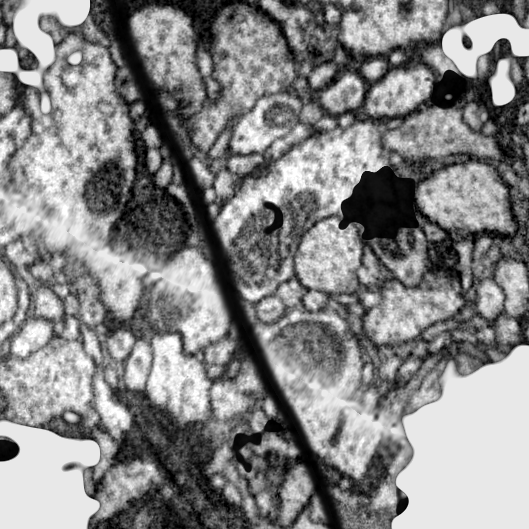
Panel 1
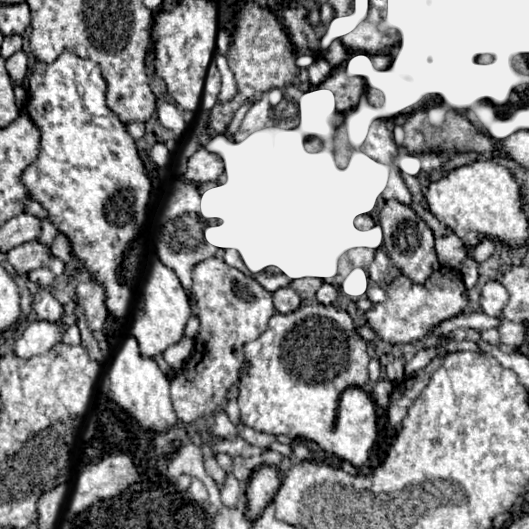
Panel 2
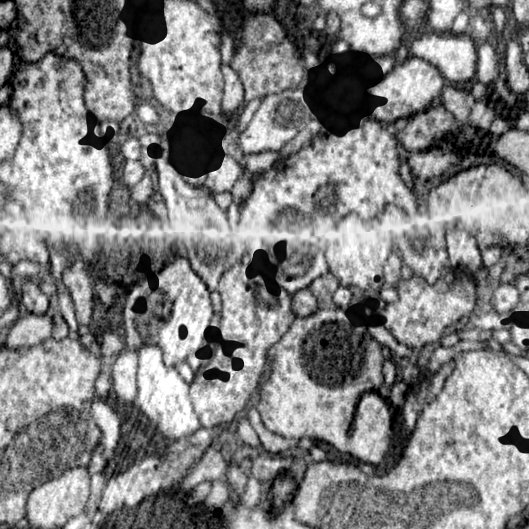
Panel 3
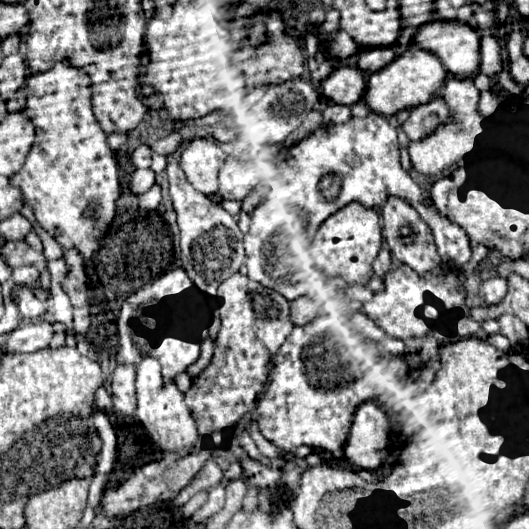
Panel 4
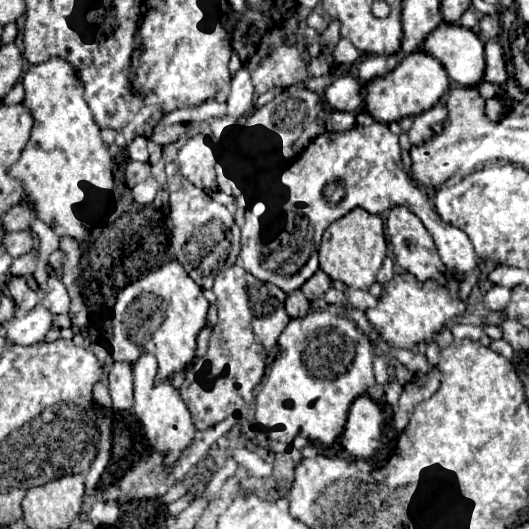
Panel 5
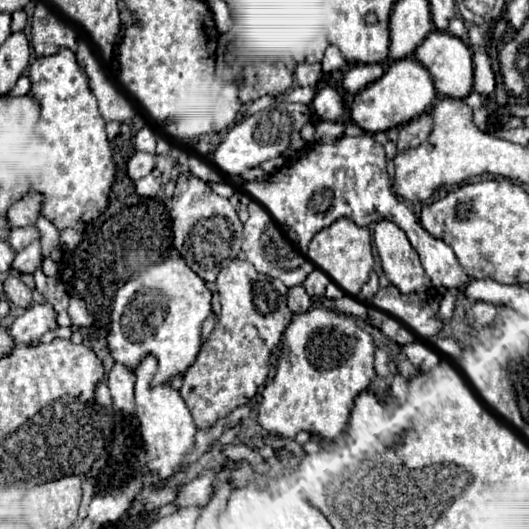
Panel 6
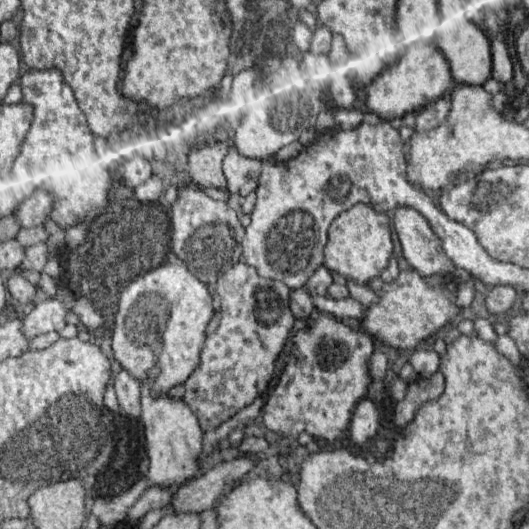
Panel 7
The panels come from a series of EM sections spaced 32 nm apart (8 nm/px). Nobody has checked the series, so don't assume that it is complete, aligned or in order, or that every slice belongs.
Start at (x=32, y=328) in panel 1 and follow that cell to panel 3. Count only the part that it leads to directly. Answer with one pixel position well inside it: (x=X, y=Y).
(x=32, y=330)

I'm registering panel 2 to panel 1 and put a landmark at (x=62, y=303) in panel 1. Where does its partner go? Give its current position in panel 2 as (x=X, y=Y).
(x=64, y=309)

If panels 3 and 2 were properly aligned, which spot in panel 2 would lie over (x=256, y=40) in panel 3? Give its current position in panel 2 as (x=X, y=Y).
(x=252, y=37)

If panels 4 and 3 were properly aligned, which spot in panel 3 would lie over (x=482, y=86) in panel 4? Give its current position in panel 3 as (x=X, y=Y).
(x=480, y=94)

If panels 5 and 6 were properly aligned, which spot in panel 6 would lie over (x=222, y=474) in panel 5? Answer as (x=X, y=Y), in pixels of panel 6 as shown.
(x=221, y=472)

